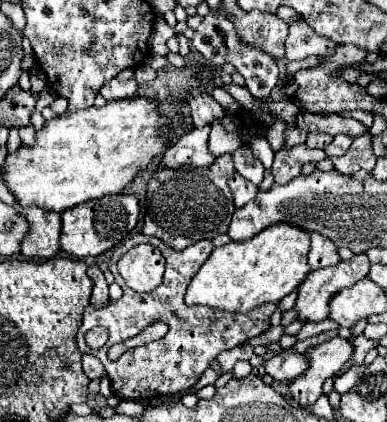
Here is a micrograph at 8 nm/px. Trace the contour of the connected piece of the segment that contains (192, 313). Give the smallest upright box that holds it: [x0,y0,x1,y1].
[77,234,275,402]

